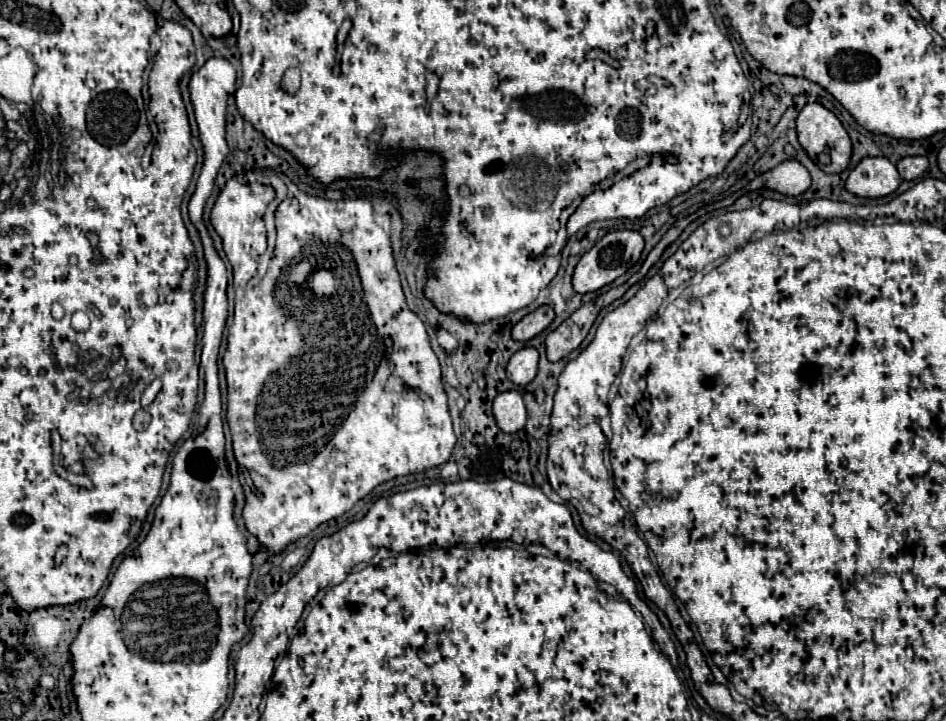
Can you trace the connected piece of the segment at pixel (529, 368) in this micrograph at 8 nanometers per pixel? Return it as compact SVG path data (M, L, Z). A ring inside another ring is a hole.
M524 347L518 353L514 353L506 367L508 379L514 385L528 385L538 373L538 357L540 355L534 347Z

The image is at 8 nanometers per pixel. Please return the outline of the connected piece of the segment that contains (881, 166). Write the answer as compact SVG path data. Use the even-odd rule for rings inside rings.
M864 157L848 175L846 189L858 197L880 199L894 193L900 185L896 165L886 157Z

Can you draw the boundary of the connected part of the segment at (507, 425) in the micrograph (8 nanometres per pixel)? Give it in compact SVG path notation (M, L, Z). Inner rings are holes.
M504 391L494 399L494 417L504 433L516 433L526 425L526 407L518 391Z

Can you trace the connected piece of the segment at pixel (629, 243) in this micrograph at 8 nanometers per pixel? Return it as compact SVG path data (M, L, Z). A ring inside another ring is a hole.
M610 231L606 233L590 251L586 251L576 269L574 269L574 277L572 277L572 283L574 283L574 289L578 293L588 293L588 291L596 291L608 283L612 283L616 277L624 275L642 255L642 249L644 249L644 239L638 231Z

